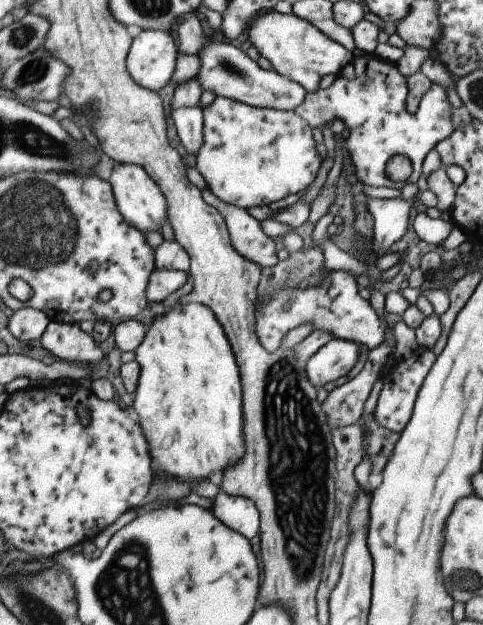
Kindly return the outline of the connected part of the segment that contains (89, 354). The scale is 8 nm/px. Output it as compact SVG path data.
M49 321L40 336L40 343L49 355L65 363L85 362L93 366L106 356L91 335L73 323Z

